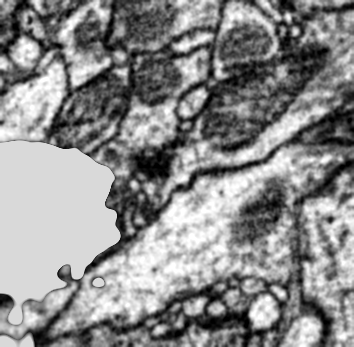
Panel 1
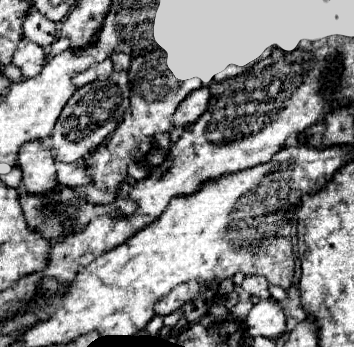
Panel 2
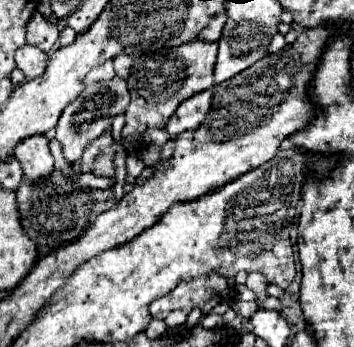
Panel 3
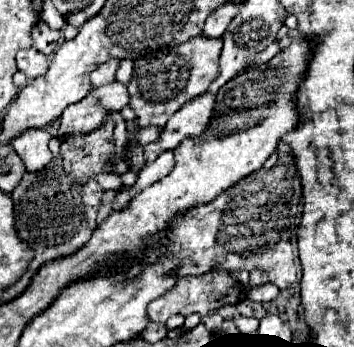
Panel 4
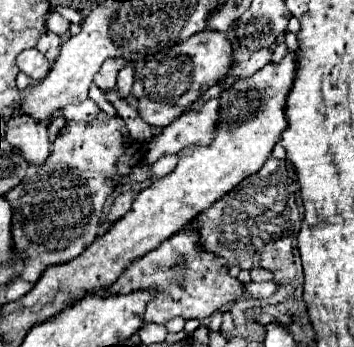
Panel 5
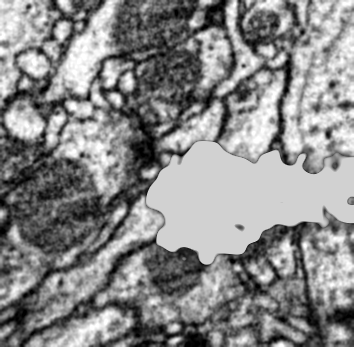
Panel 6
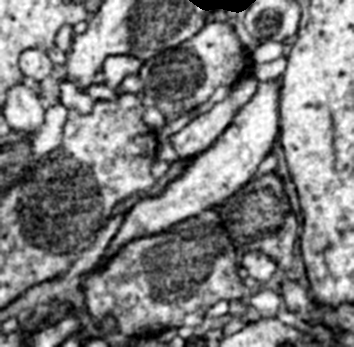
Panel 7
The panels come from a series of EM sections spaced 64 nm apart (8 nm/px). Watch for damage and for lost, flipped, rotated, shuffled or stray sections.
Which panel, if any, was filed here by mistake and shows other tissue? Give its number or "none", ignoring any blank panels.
none

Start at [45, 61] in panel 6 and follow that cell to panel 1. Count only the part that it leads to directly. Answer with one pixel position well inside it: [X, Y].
[26, 52]

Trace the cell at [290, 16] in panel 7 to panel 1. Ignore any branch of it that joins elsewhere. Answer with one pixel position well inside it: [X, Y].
[248, 38]

